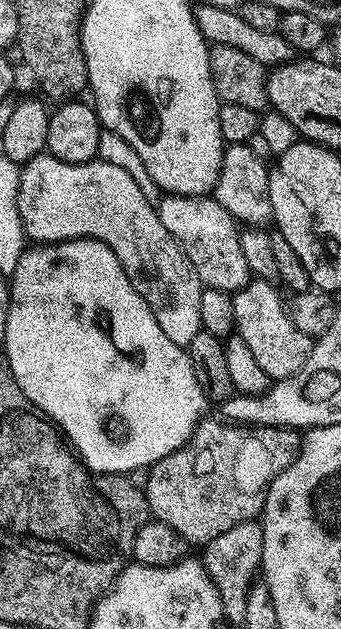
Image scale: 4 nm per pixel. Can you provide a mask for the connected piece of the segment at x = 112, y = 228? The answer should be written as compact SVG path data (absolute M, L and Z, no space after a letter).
M50 154L35 156L22 165L17 210L24 237L36 245L60 244L66 240L105 242L105 246L117 254L117 262L121 262L137 294L141 294L149 310L153 310L153 318L157 318L157 326L165 330L165 338L169 338L169 342L177 342L177 346L182 348L197 338L201 330L201 294L205 285L200 282L197 270L193 270L193 262L189 262L179 243L172 238L169 230L165 230L165 226L161 226L158 207L141 194L141 186L137 186L137 182L133 182L131 175L125 174L121 166L113 166L98 158L87 164L70 164Z

